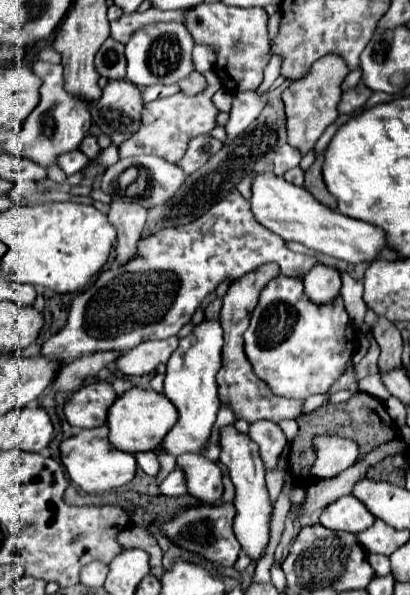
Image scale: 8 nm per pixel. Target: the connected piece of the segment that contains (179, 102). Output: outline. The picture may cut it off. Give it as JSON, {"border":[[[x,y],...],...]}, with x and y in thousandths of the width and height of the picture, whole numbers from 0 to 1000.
{"border":[[[520,118],[500,121],[505,131],[505,145],[495,155],[476,158],[476,161],[456,161],[446,155],[432,155],[422,161],[407,165],[388,165],[373,168],[363,175],[354,175],[349,182],[349,208],[344,215],[290,245],[290,262],[310,266],[310,262],[344,262],[344,259],[373,259],[388,266],[402,266],[407,272],[432,272],[451,252],[466,232],[485,229],[485,225],[510,225],[524,215],[524,195],[529,195],[529,182],[515,171],[515,161],[539,148],[539,134],[529,131],[529,124]]]}

